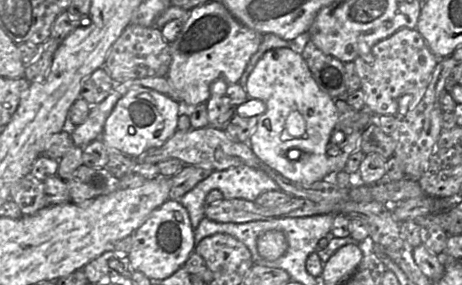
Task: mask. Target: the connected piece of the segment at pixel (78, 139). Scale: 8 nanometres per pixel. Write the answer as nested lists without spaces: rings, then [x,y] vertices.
[[[113,90],[102,102],[89,105],[90,111],[87,119],[80,125],[73,125],[67,117],[63,129],[69,133],[74,144],[85,148],[102,135],[106,119],[111,114],[121,95]]]

